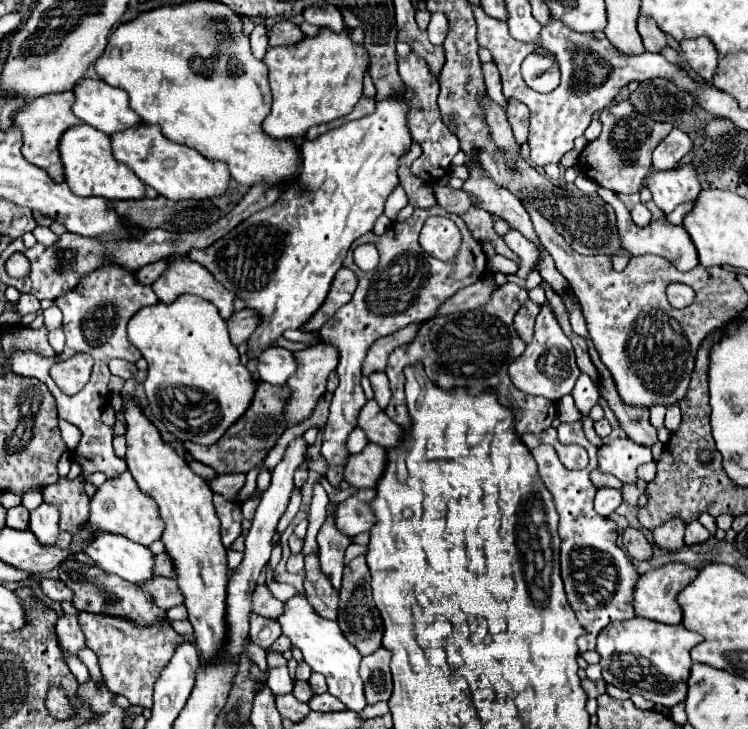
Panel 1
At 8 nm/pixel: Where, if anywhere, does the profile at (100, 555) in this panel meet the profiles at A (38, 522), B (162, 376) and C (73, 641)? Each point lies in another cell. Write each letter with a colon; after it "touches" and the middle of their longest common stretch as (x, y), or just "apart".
A: apart
B: apart
C: apart

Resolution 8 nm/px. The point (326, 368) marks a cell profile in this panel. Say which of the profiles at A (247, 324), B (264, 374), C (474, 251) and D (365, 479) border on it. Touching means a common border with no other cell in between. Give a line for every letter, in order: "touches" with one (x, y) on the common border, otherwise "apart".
A: apart
B: touches (295, 369)
C: touches (335, 350)
D: apart

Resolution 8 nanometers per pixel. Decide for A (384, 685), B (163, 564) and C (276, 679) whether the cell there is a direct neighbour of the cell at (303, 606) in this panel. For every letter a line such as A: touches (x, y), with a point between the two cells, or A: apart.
A: touches (362, 680)
B: apart
C: apart

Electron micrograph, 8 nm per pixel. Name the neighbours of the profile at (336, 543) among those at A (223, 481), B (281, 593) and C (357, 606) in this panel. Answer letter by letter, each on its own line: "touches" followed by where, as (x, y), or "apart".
A: apart
B: apart
C: touches (342, 576)

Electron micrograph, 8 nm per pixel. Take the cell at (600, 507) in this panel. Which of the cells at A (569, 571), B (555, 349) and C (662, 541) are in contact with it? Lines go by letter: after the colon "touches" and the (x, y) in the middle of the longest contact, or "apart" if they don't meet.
A: touches (593, 506)
B: apart
C: apart

